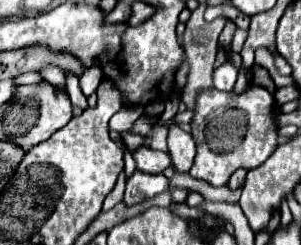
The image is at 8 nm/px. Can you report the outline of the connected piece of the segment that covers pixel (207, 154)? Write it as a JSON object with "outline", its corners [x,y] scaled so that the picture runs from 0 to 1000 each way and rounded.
{"outline":[[[824,347],[804,388],[698,363],[684,380],[664,380],[651,437],[645,437],[645,461],[651,469],[638,486],[638,559],[651,576],[658,624],[651,624],[651,657],[631,690],[631,714],[645,731],[671,731],[711,763],[751,755],[764,714],[784,690],[831,698],[831,690],[870,673],[924,592],[924,502],[910,494],[910,396],[877,355]]]}

